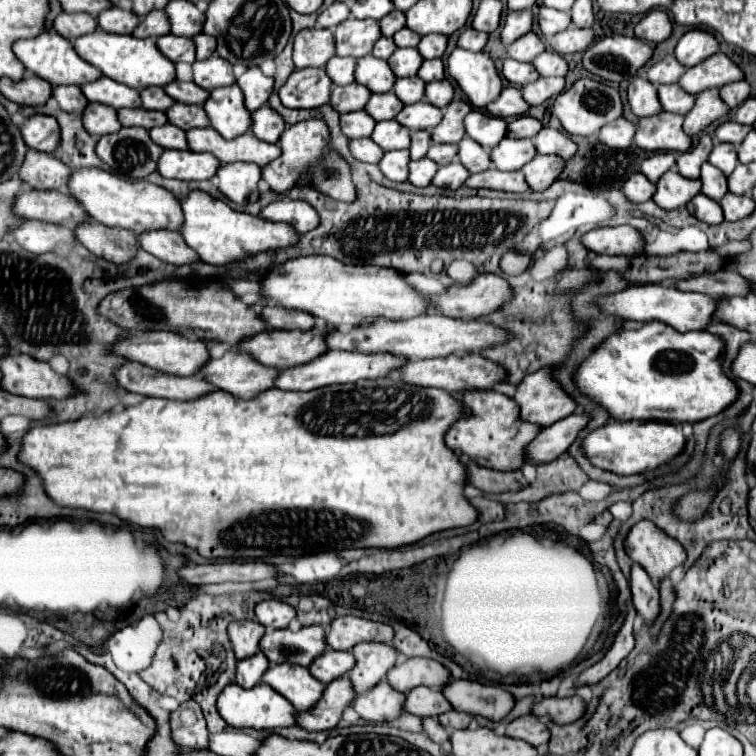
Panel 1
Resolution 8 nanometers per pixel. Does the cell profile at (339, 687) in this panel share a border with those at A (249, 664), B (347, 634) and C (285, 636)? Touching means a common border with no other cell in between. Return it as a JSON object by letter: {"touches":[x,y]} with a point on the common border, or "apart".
{"A":"apart","B":"apart","C":"apart"}

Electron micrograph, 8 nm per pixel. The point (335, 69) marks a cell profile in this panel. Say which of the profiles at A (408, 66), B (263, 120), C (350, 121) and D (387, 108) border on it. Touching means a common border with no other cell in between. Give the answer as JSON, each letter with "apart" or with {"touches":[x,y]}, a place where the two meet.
{"A":"apart","B":"apart","C":"apart","D":"apart"}

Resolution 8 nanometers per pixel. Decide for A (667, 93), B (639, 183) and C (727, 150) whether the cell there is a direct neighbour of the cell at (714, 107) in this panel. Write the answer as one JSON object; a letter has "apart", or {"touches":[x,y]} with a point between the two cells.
{"A":{"touches":[691,106]},"B":"apart","C":"apart"}

